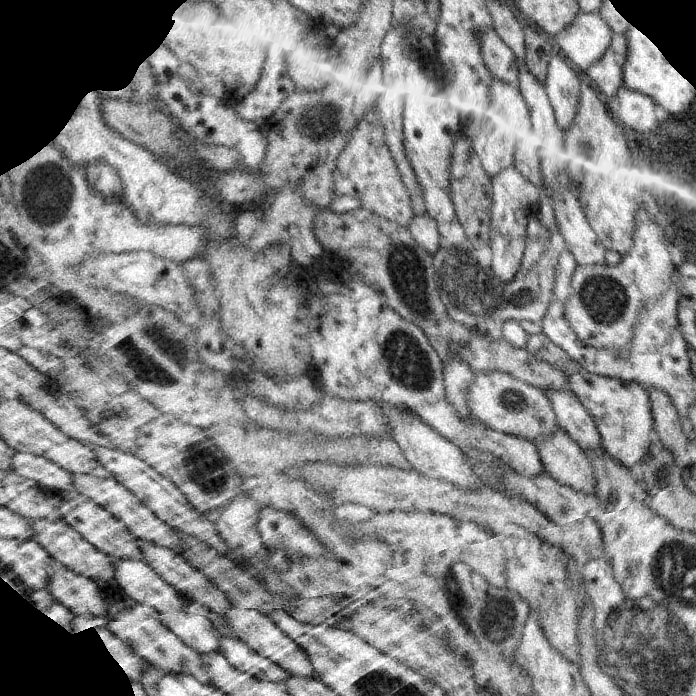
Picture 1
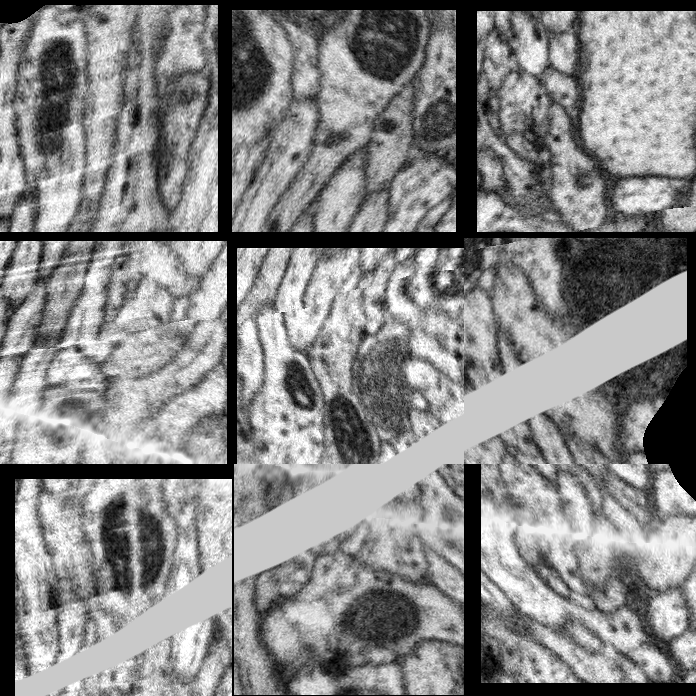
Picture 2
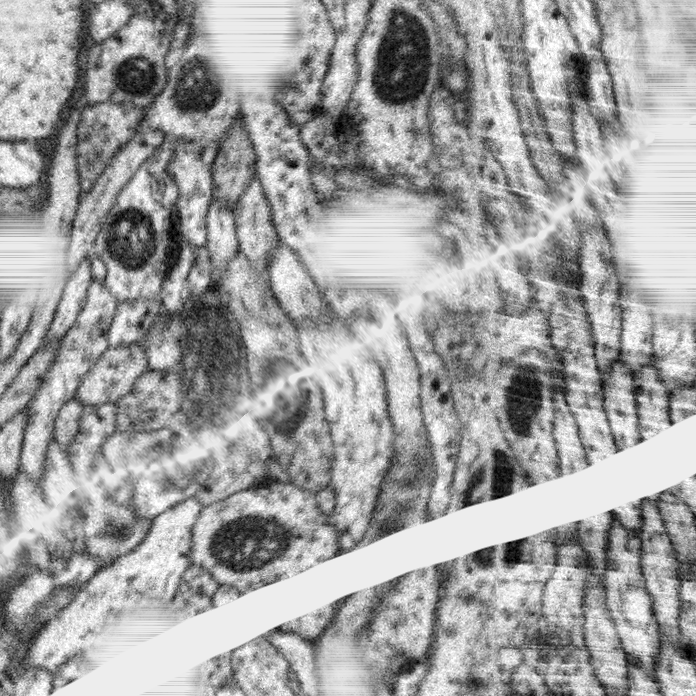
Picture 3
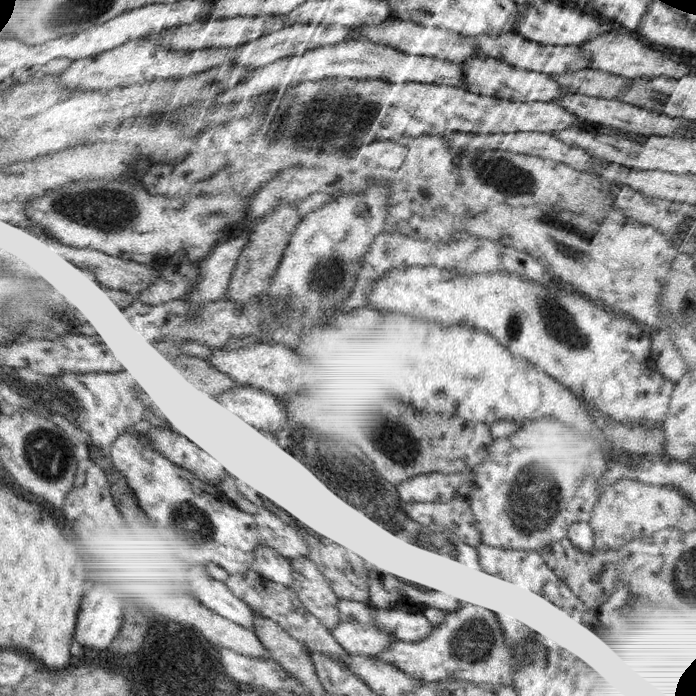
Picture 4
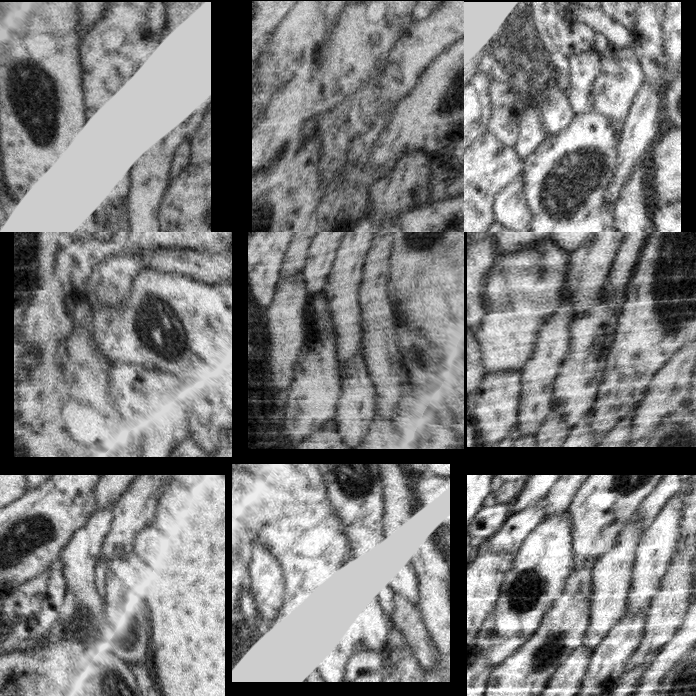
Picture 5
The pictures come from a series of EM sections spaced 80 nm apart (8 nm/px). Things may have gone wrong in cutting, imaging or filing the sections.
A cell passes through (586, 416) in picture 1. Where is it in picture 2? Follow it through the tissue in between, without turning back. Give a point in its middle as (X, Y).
(366, 225)

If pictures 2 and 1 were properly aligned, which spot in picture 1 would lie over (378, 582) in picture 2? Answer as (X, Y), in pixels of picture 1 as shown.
(338, 153)

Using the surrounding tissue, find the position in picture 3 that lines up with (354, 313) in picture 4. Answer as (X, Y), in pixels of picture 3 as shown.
(340, 322)

